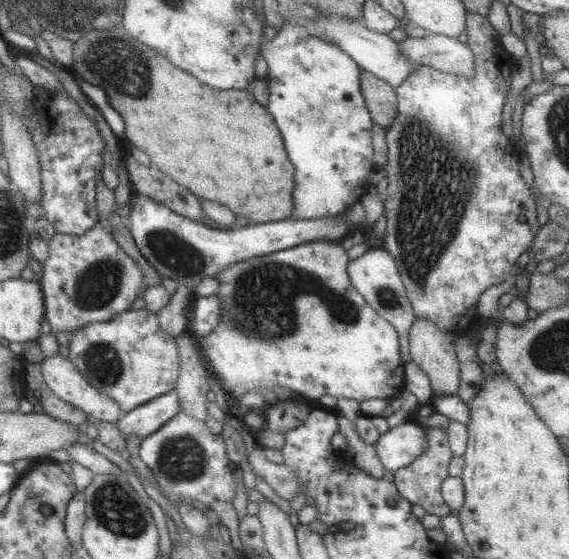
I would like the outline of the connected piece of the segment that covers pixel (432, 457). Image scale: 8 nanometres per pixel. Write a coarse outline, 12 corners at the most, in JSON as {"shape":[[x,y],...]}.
{"shape":[[421,426],[425,449],[393,472],[398,497],[441,518],[453,453],[445,427]]}

